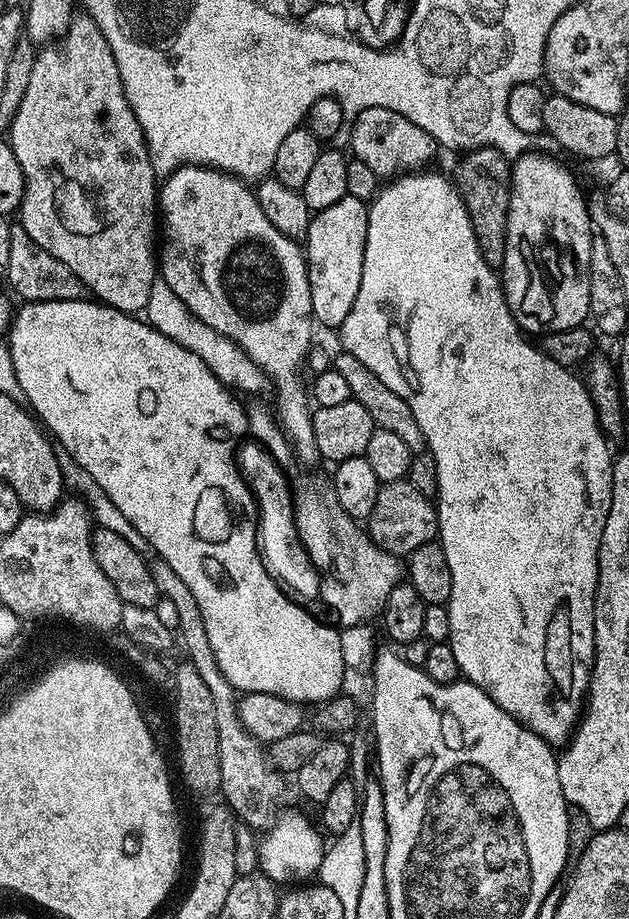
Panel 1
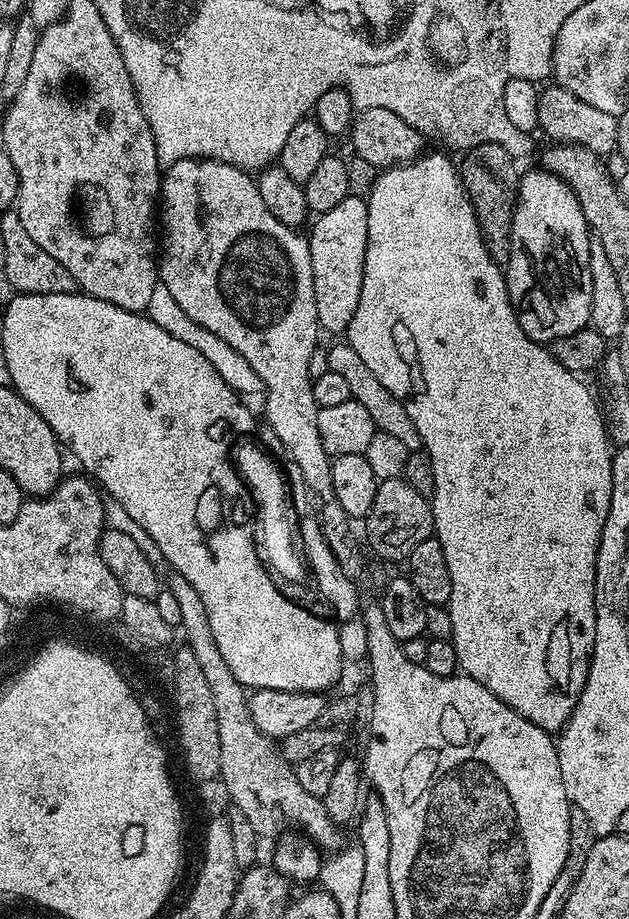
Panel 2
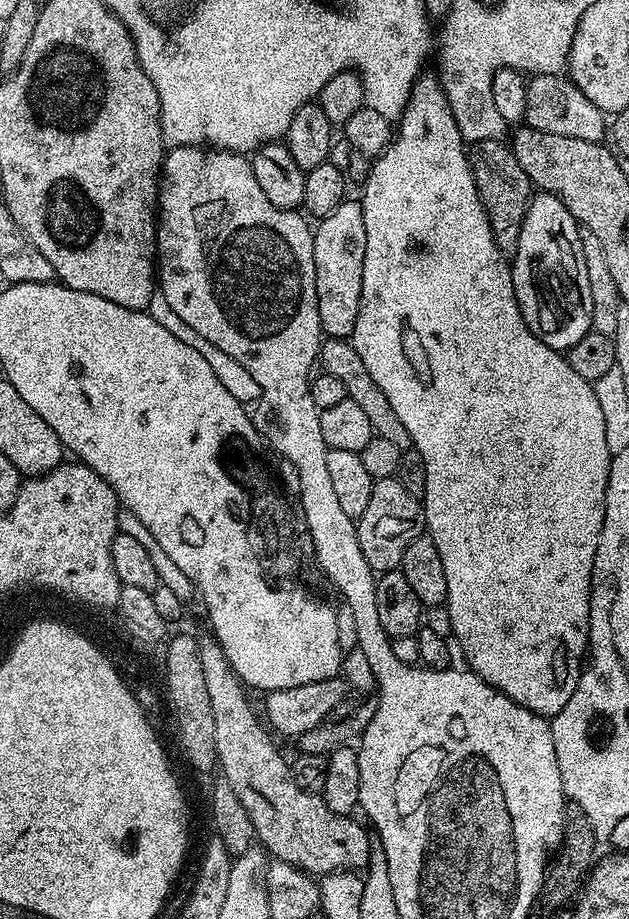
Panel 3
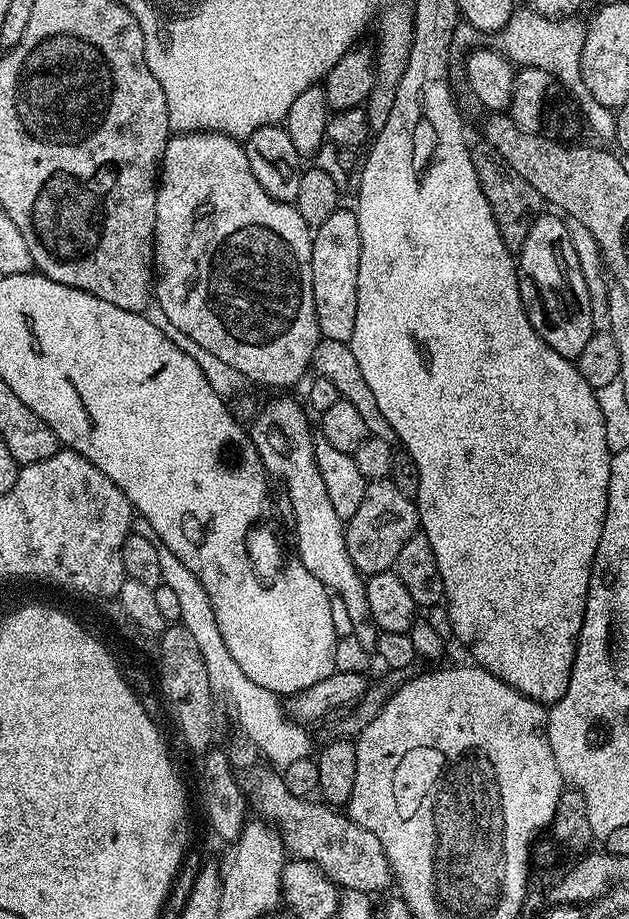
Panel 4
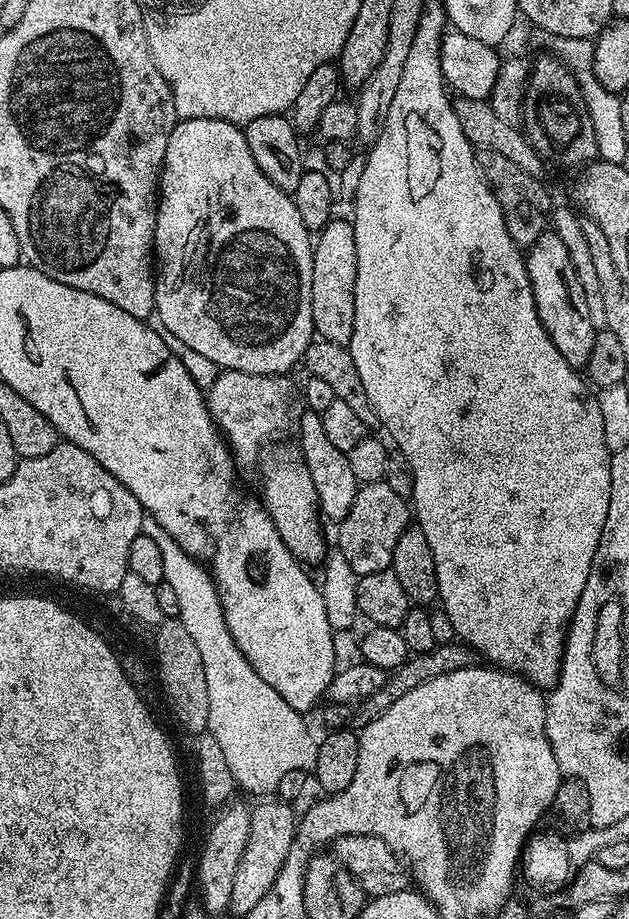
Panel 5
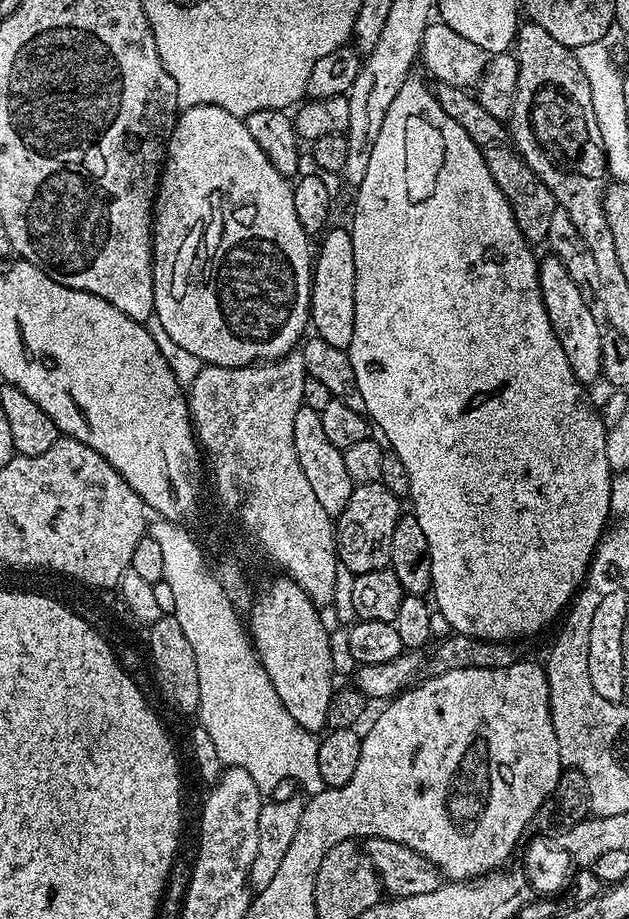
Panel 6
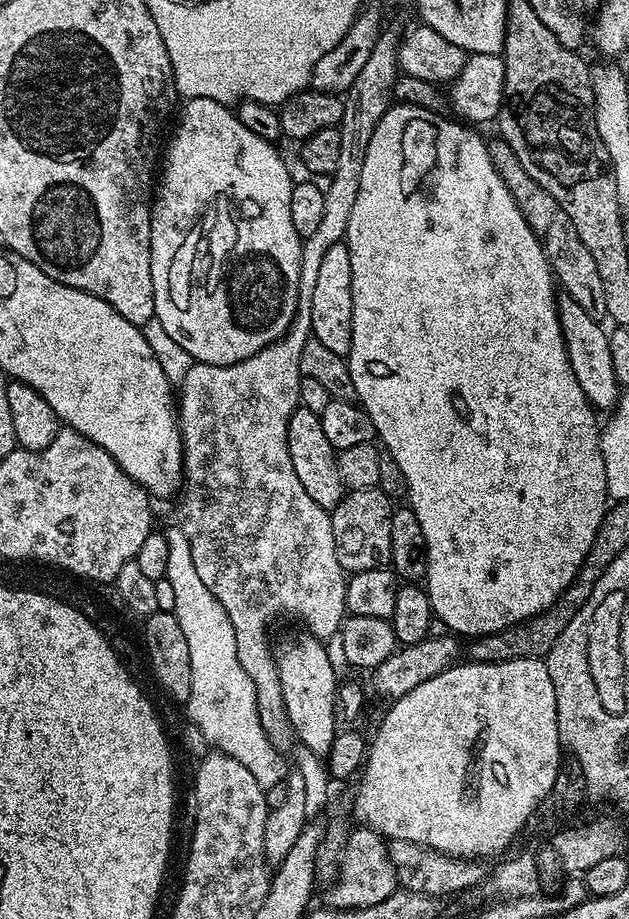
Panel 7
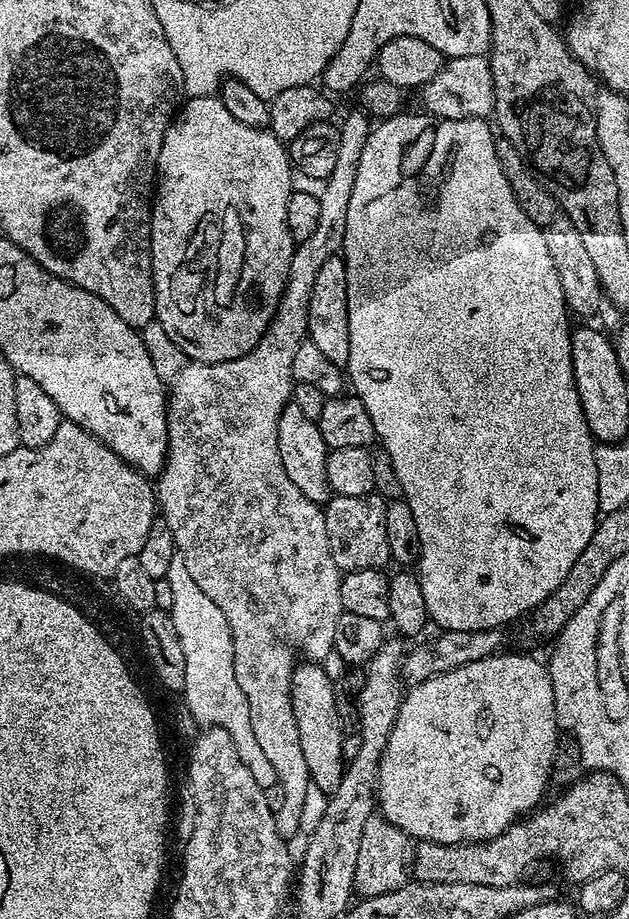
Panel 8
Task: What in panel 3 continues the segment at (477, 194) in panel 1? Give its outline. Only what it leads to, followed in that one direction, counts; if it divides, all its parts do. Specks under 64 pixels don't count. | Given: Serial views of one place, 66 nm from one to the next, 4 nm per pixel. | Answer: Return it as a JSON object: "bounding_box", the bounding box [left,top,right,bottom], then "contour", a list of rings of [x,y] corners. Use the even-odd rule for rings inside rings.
{"bounding_box":[467,140,534,258],"contour":[[[500,140],[475,141],[467,149],[467,153],[468,164],[472,167],[472,177],[482,206],[488,215],[498,250],[505,258],[511,258],[516,254],[518,234],[522,230],[528,203],[534,195],[530,178],[526,178],[522,166],[518,166],[518,160],[514,158],[511,147]]]}

